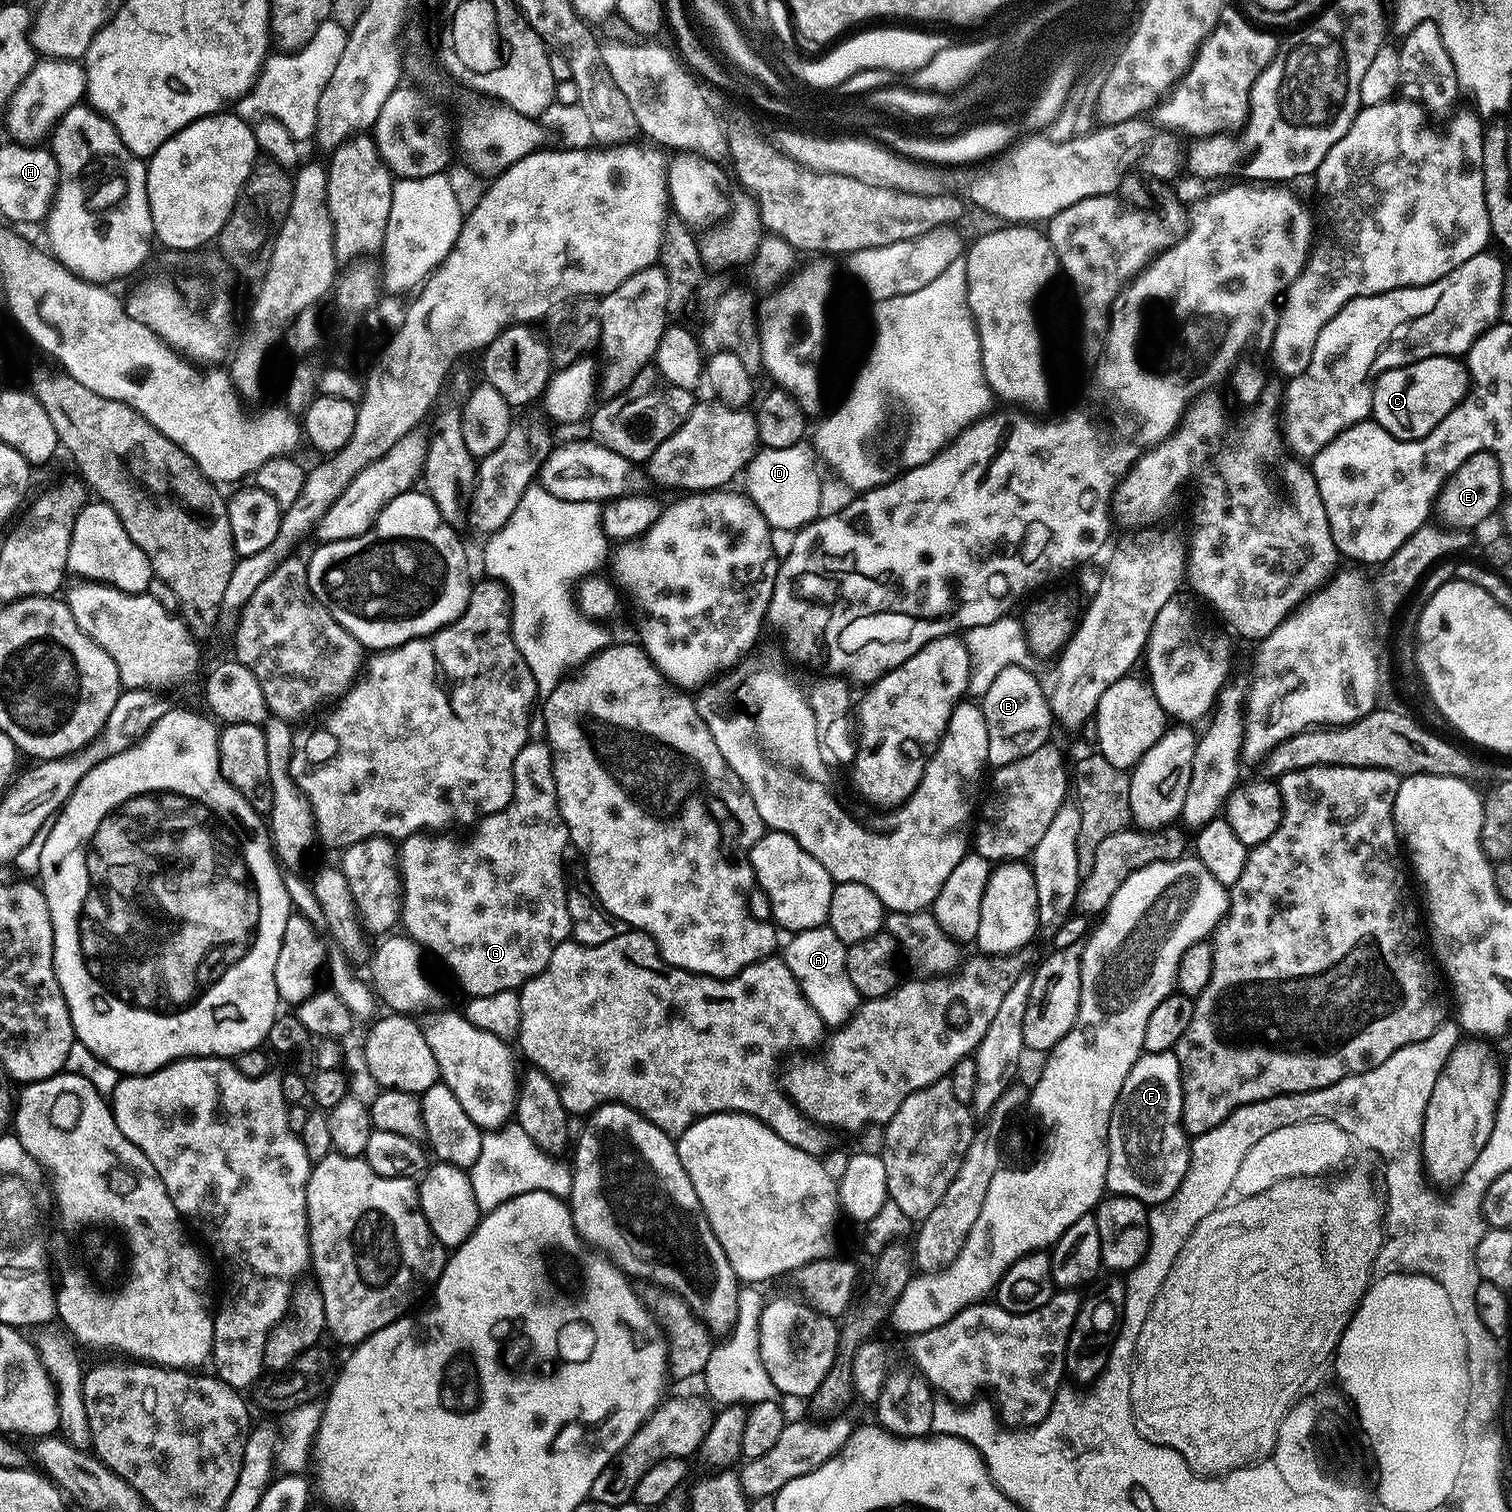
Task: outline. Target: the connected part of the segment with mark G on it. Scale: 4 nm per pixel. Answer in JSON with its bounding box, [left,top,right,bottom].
[399,742,572,997]

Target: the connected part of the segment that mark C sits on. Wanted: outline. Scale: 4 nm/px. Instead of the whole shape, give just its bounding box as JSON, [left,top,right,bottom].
[1371,356,1470,440]

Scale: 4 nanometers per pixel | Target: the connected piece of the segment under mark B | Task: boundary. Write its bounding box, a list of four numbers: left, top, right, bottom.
[979,664,1054,766]

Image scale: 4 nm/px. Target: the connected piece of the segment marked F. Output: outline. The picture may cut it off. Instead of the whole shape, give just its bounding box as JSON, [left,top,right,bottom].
[1106,1051,1192,1206]

